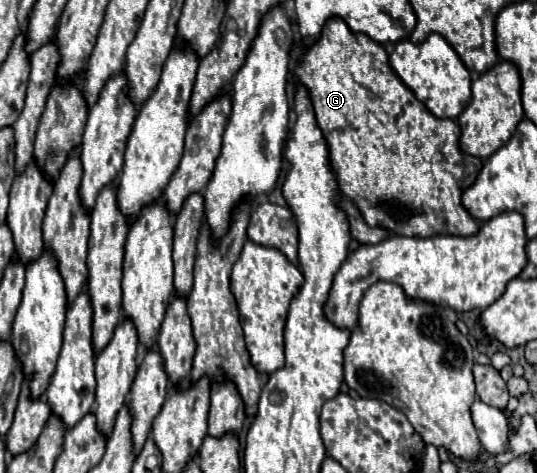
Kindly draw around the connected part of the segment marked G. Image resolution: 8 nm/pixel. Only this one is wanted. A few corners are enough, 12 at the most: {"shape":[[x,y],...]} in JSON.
{"shape":[[335,16],[295,40],[337,188],[371,228],[471,236],[481,162]]}

